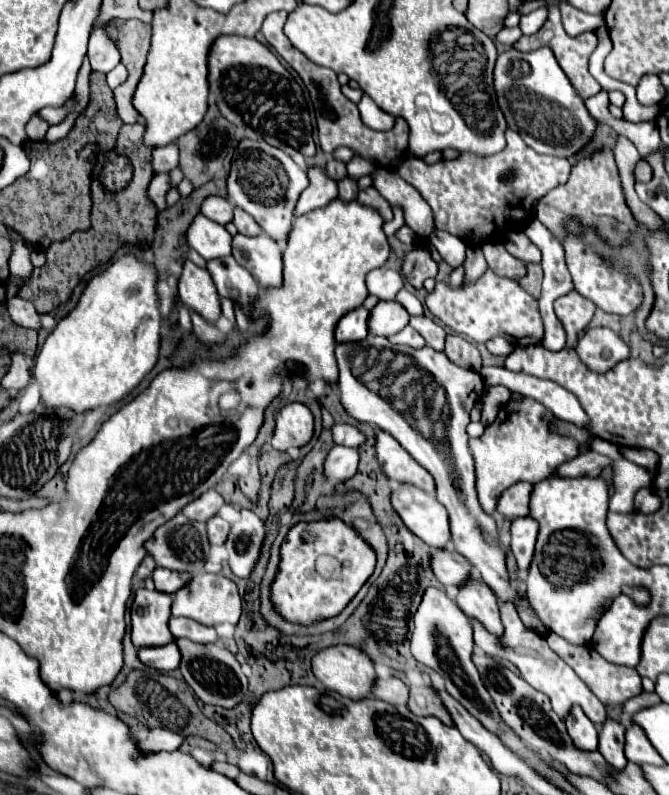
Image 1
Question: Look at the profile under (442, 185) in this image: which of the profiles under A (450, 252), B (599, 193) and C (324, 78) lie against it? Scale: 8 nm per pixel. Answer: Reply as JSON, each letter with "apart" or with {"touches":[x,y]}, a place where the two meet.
{"A":{"touches":[452,235]},"B":{"touches":[550,190]},"C":{"touches":[398,157]}}

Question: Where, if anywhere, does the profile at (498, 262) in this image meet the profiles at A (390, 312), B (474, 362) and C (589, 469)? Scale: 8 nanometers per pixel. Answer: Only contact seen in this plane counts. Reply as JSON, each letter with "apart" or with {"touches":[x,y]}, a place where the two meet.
{"A":"apart","B":"apart","C":"apart"}

